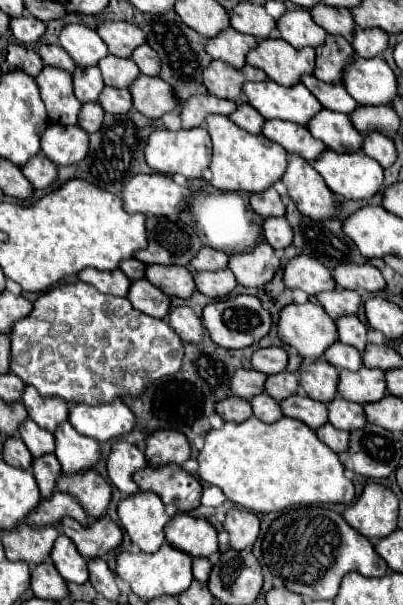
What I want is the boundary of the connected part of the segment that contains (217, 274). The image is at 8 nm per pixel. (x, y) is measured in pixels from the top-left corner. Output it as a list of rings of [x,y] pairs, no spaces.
[[[218,269],[218,271],[192,271],[196,289],[208,297],[226,297],[234,291],[238,285],[234,281],[234,275],[228,273],[228,269]]]

